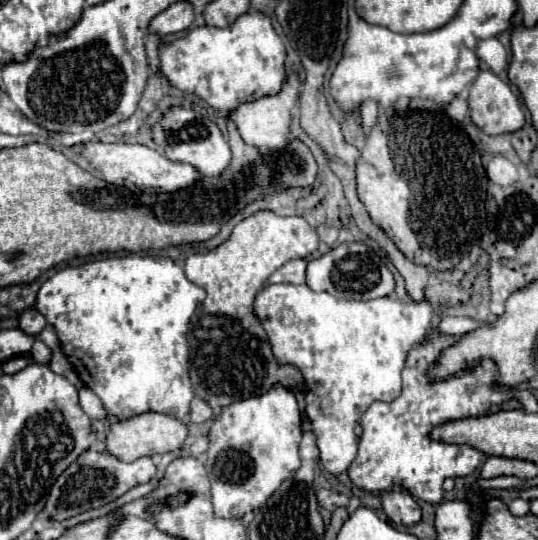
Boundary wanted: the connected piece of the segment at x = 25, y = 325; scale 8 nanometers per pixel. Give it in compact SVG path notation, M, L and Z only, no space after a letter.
M26 309L18 315L18 329L24 331L26 335L38 337L44 327L46 327L46 319L36 309Z

